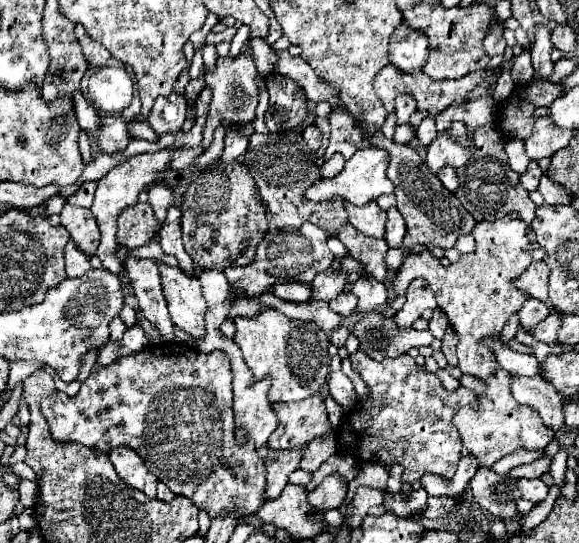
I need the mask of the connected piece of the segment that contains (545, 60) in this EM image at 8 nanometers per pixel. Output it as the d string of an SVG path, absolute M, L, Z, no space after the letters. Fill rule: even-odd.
M540 23L536 27L536 41L532 45L532 67L542 77L542 81L548 81L548 77L554 71L554 63L550 59L552 41L550 41L550 27Z

